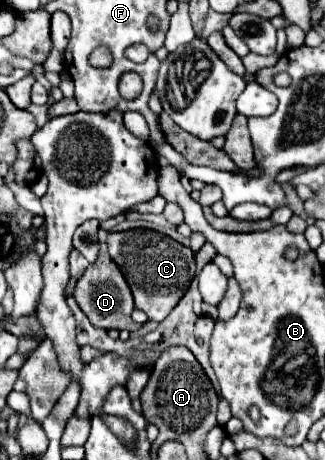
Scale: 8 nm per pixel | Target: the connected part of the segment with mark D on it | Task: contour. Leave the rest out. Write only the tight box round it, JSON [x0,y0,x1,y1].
[74,228,144,332]

